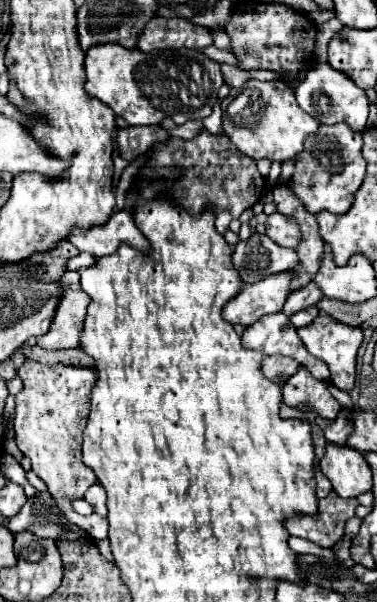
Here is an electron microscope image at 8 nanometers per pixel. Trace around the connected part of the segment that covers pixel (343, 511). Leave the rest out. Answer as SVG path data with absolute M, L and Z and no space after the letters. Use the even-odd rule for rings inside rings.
M335 492L319 500L319 512L317 516L297 516L293 520L287 520L285 528L299 538L311 540L321 548L333 548L333 544L343 536L345 524L349 518L355 516L357 508L355 498L341 498Z

